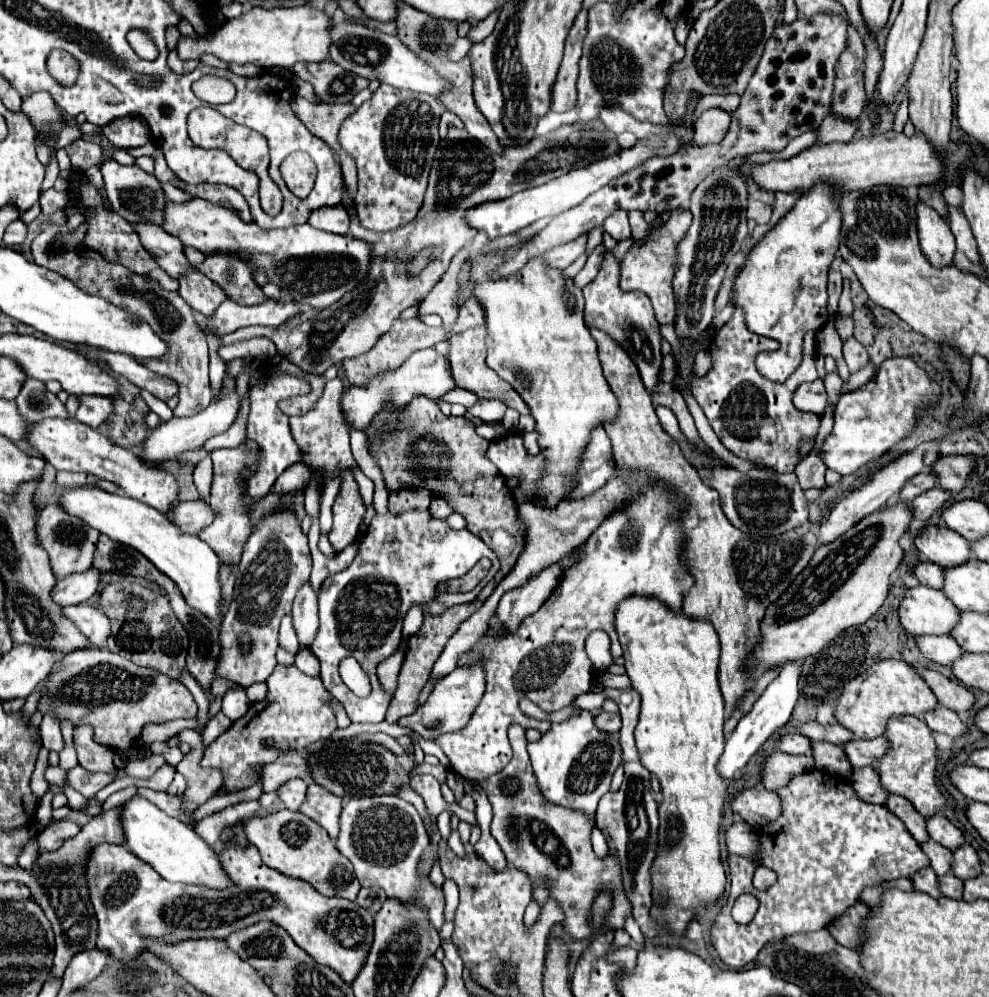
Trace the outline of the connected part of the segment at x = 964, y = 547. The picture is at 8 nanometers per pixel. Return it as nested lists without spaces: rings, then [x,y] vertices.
[[[927,525],[915,539],[915,547],[943,569],[959,567],[971,559],[971,543],[945,525]]]

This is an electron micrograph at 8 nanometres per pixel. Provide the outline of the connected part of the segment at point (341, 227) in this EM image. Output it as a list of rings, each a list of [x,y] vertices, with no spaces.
[[[341,203],[333,207],[319,207],[311,211],[307,223],[327,233],[337,233],[337,235],[349,233],[349,215]]]

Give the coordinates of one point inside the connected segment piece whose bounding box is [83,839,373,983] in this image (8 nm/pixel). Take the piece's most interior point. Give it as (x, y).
(335, 932)

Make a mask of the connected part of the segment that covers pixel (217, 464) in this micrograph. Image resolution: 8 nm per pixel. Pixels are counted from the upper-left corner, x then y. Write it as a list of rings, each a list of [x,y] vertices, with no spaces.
[[[241,445],[235,449],[215,449],[211,453],[213,457],[213,487],[211,487],[211,509],[213,509],[213,523],[209,527],[205,527],[203,531],[199,531],[199,539],[203,539],[221,559],[223,565],[239,565],[241,559],[241,551],[243,545],[247,541],[247,537],[251,535],[251,519],[247,513],[249,507],[249,499],[243,495],[243,491],[237,485],[239,475],[249,475],[251,469],[255,469],[255,455],[257,449],[255,445]]]

